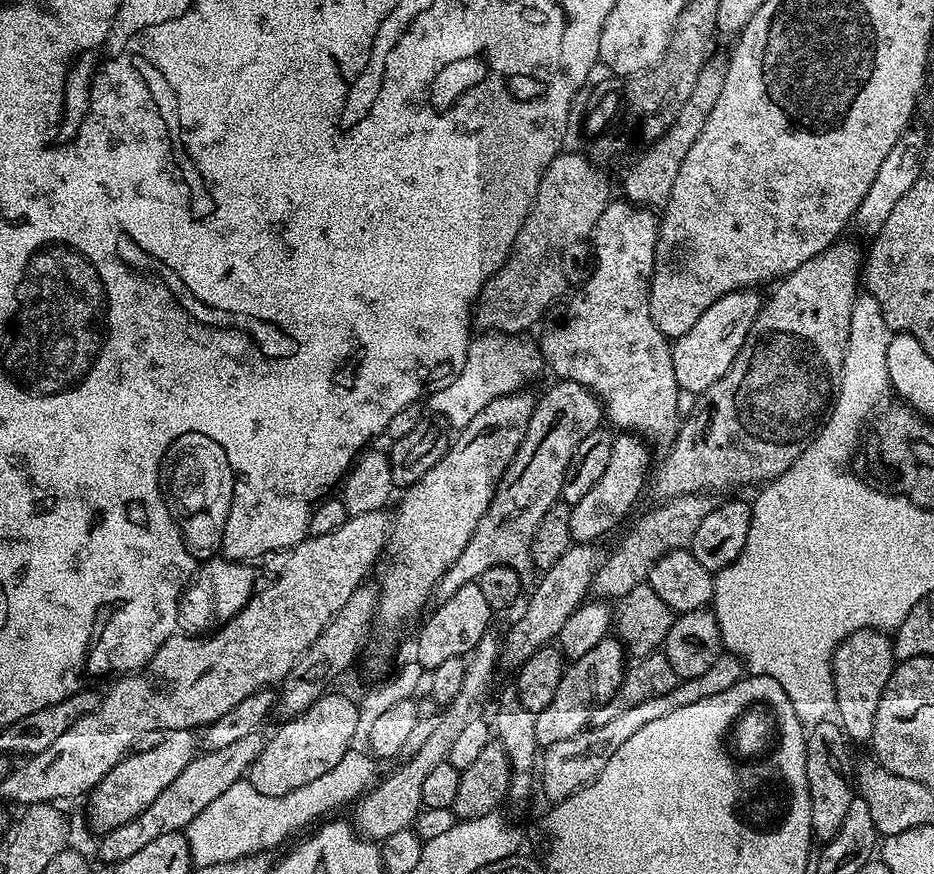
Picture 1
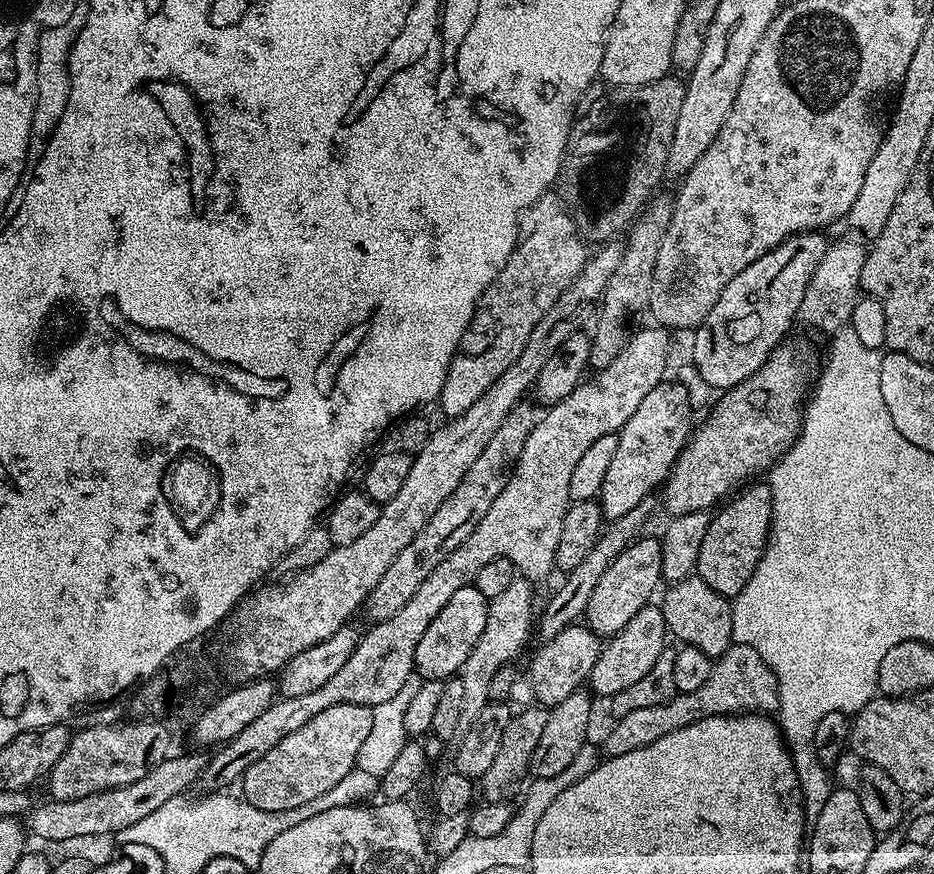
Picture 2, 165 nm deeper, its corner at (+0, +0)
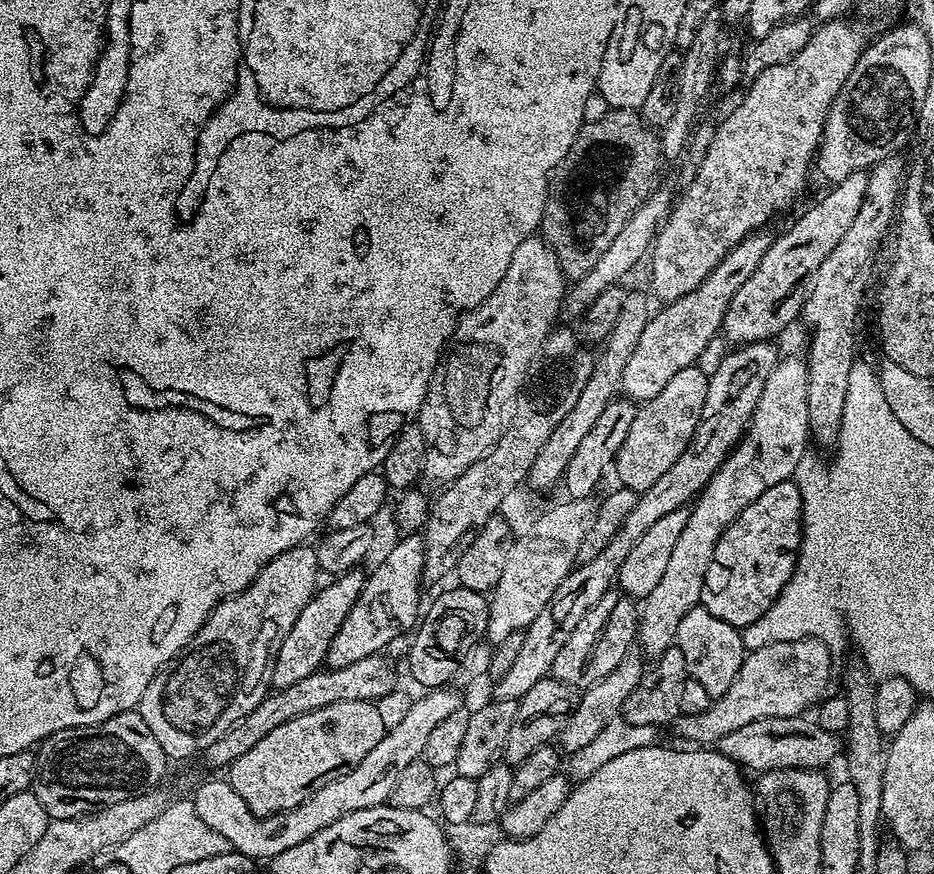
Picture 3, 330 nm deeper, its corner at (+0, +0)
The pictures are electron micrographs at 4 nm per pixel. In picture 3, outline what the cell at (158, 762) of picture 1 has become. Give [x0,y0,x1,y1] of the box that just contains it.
[270,570,365,690]

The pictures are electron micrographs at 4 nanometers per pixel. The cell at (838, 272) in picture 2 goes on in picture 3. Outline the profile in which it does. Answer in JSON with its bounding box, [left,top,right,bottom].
[638,356,810,658]

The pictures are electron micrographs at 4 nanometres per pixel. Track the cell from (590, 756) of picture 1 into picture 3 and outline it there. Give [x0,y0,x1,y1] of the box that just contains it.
[674,636,832,746]

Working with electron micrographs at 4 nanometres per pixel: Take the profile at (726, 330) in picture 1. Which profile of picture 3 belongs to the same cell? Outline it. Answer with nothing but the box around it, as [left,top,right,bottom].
[722,172,868,345]

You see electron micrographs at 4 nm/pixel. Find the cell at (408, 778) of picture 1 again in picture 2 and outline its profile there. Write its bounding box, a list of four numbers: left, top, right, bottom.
[458,578,534,726]

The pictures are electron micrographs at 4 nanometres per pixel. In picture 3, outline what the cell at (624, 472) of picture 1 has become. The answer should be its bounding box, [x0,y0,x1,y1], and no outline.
[614,366,708,494]

